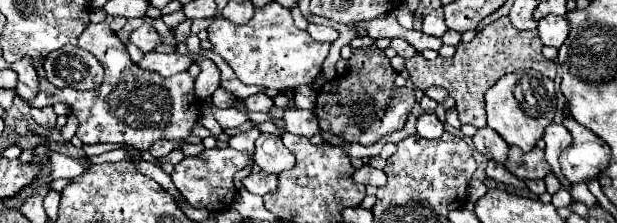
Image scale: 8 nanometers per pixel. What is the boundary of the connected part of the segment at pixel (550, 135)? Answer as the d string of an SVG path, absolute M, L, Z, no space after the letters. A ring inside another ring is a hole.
M551 122L547 128L545 128L545 134L543 134L543 140L545 140L545 158L547 162L551 164L551 168L555 170L555 176L561 180L561 184L567 186L567 190L571 190L569 182L565 182L565 178L561 178L561 170L559 170L559 154L571 144L571 134L569 130L563 126L563 124L555 124Z

